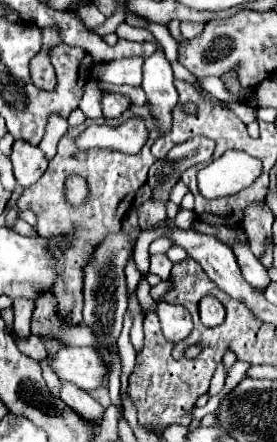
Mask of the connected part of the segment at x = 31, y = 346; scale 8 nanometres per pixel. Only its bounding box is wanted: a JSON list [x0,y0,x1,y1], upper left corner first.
[16,337,46,359]

